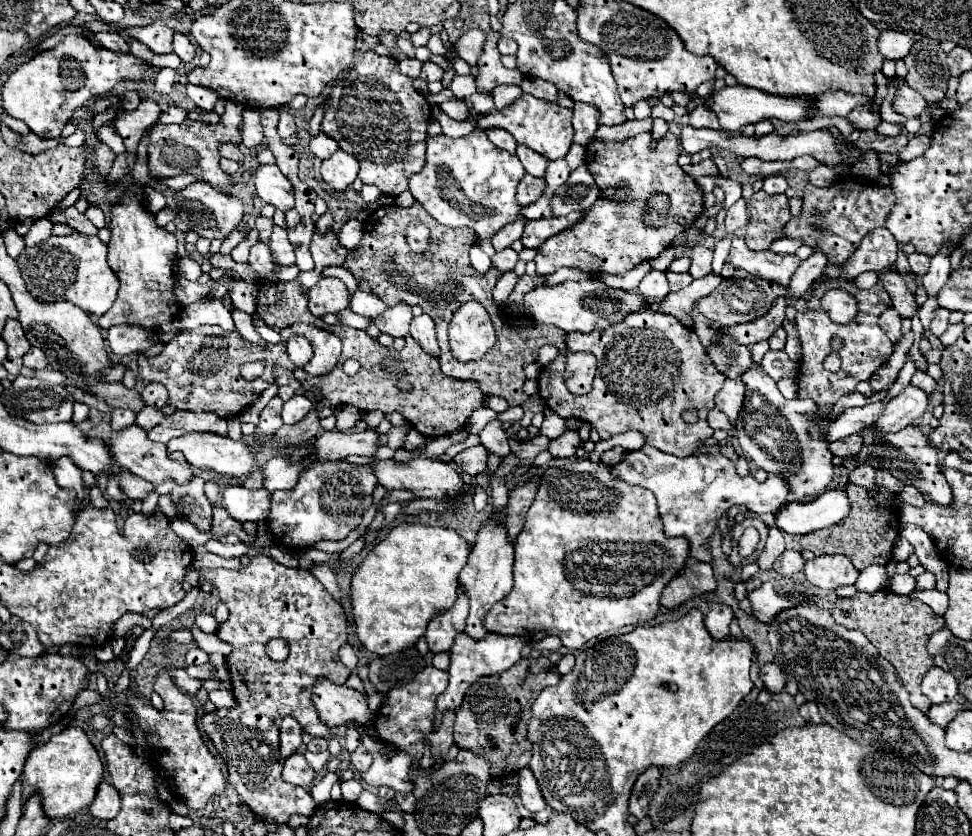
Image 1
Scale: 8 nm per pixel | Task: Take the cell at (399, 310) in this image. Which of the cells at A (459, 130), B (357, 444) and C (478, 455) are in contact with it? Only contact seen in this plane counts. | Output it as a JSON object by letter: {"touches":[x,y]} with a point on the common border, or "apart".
{"A":"apart","B":"apart","C":"apart"}

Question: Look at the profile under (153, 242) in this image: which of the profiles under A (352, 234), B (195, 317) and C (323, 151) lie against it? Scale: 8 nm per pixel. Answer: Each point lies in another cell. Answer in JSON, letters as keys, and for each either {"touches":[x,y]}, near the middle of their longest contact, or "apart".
{"A":"apart","B":{"touches":[176,315]},"C":"apart"}

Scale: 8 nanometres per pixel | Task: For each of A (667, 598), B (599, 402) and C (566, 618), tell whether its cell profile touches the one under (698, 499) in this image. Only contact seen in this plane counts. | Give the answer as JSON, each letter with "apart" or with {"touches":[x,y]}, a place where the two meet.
{"A":{"touches":[700,561]},"B":{"touches":[668,453]},"C":{"touches":[656,508]}}

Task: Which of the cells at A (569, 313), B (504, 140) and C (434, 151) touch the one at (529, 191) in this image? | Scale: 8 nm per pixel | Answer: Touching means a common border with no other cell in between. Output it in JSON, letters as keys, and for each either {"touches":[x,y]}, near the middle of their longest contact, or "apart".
{"A":"apart","B":"apart","C":{"touches":[516,191]}}

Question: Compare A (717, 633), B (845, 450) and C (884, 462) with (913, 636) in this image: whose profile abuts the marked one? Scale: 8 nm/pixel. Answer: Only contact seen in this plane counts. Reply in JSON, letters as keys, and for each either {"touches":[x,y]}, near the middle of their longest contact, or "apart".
{"A":"apart","B":"apart","C":"apart"}

